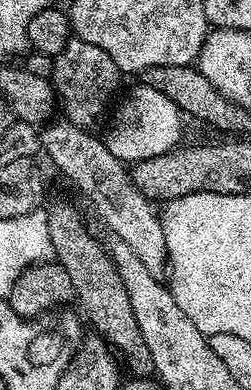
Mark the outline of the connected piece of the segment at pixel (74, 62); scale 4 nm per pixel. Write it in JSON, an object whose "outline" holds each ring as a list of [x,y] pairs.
{"outline":[[[71,37],[64,50],[53,56],[52,82],[56,103],[60,111],[66,114],[63,115],[65,122],[75,127],[93,128],[93,123],[102,114],[107,114],[108,108],[115,102],[114,94],[121,79],[124,79],[124,75],[118,70],[116,61],[112,61],[112,57],[108,57],[100,45],[92,45],[83,39]]]}

